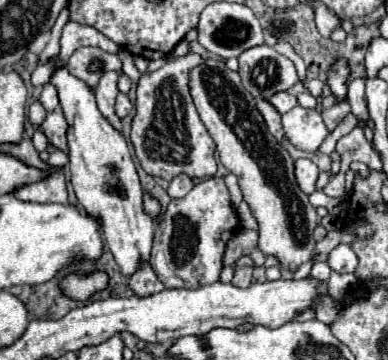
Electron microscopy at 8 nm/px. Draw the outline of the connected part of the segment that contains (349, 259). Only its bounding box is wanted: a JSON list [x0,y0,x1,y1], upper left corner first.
[328,244,358,274]

